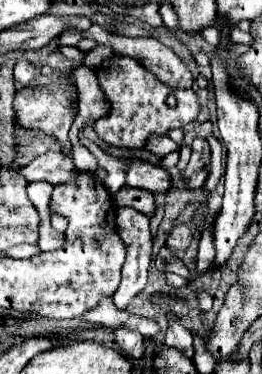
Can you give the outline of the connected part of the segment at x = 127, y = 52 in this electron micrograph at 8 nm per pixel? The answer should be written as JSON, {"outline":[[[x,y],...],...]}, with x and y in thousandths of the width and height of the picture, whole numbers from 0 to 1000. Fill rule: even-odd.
{"outline":[[[347,67],[347,78],[332,78],[317,88],[317,99],[340,99],[340,104],[370,110],[378,120],[416,120],[439,147],[477,147],[477,152],[500,152],[500,158],[531,163],[561,190],[576,190],[615,222],[630,222],[653,238],[729,238],[737,233],[737,201],[714,184],[714,174],[637,120],[622,120],[592,99],[477,99],[477,94],[424,88],[424,83],[408,83],[378,67]]]}

